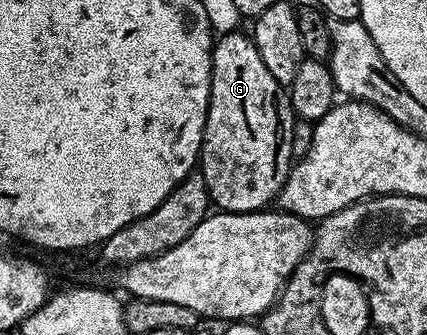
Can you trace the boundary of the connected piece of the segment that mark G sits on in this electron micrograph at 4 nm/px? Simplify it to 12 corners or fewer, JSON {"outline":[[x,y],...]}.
{"outline":[[242,30],[213,41],[200,171],[215,209],[261,212],[296,119]]}

